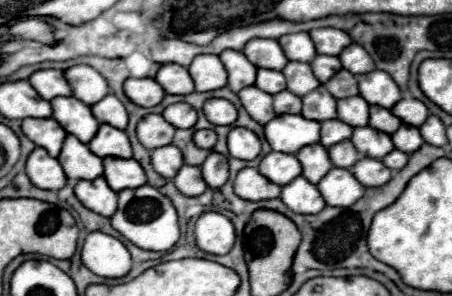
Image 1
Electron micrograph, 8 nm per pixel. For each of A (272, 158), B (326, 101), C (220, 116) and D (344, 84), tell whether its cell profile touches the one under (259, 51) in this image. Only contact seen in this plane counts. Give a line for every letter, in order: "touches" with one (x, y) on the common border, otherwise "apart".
A: apart
B: apart
C: apart
D: apart

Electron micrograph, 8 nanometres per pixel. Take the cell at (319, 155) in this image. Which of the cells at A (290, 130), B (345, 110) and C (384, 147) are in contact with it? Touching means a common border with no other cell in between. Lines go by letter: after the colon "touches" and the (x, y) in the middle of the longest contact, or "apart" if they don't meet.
A: touches (306, 146)
B: apart
C: apart

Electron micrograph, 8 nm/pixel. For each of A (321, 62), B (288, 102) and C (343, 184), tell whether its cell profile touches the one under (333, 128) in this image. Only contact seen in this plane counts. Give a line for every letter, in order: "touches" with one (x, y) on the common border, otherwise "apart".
A: apart
B: apart
C: apart

